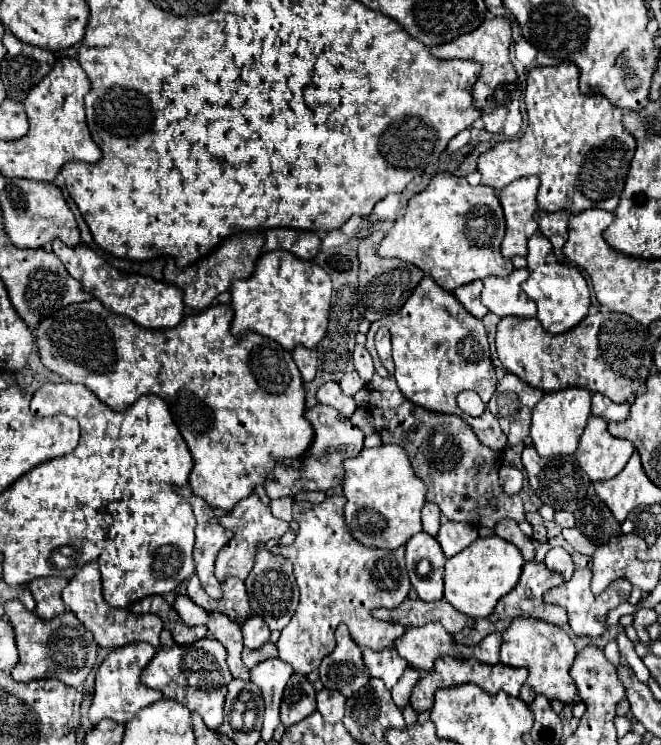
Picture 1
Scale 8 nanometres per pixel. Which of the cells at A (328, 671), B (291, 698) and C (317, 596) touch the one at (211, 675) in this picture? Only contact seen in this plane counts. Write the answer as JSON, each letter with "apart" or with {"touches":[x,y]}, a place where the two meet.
{"A":"apart","B":"apart","C":"apart"}

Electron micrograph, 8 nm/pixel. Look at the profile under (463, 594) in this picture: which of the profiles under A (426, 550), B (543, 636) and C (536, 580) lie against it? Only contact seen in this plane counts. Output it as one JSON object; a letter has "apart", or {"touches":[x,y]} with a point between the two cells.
{"A":{"touches":[443,578]},"B":"apart","C":{"touches":[508,592]}}

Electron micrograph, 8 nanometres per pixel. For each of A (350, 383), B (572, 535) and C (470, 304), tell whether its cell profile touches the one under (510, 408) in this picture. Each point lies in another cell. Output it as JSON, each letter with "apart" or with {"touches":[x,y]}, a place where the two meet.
{"A":"apart","B":"apart","C":"apart"}

